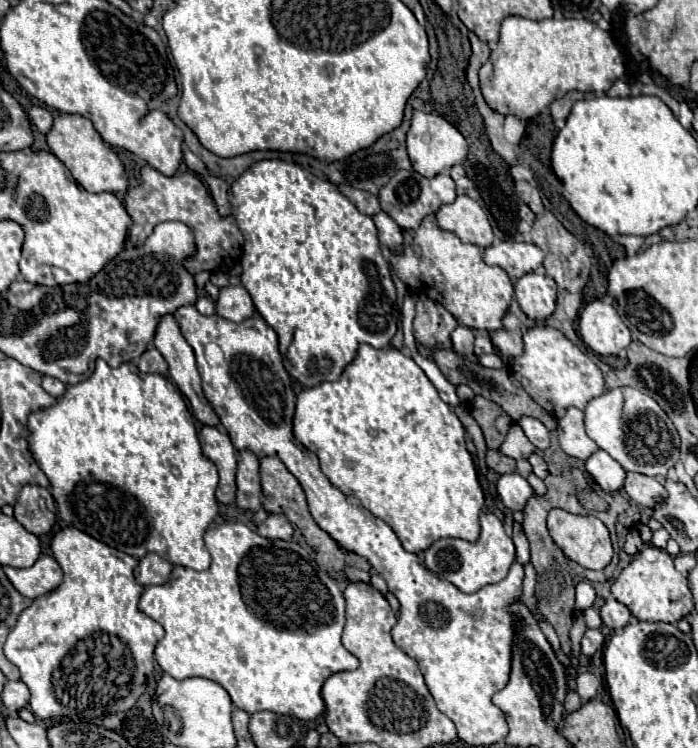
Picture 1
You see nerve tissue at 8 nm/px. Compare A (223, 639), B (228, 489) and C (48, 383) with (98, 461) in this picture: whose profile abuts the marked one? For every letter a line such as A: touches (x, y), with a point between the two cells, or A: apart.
A: touches (205, 548)
B: touches (211, 462)
C: touches (63, 393)

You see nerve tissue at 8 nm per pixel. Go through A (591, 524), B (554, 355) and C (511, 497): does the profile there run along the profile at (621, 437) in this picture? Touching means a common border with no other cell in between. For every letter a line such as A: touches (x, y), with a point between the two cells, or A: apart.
A: apart
B: touches (594, 398)
C: apart

